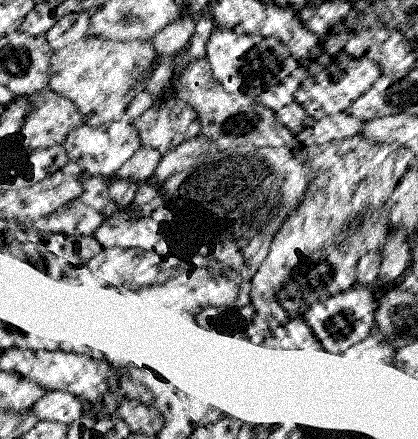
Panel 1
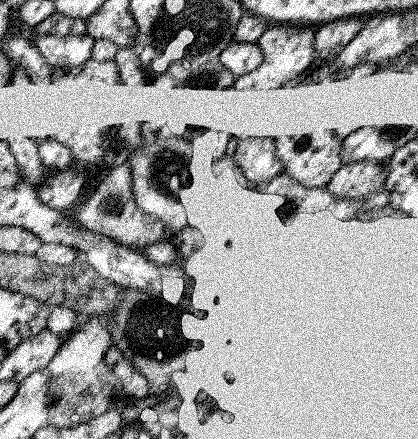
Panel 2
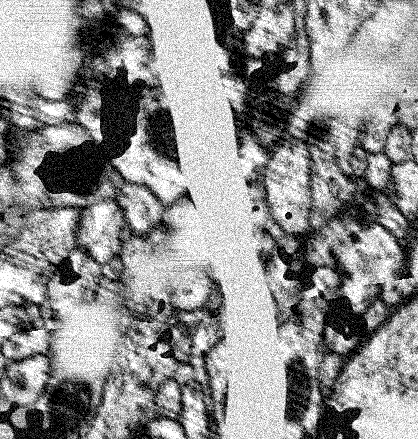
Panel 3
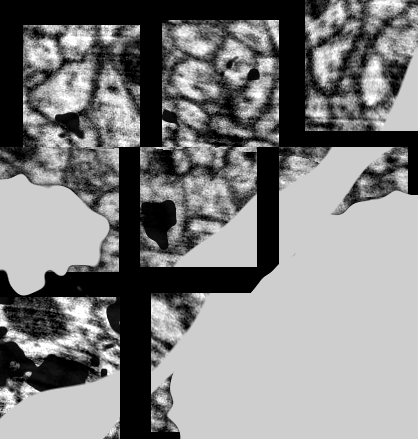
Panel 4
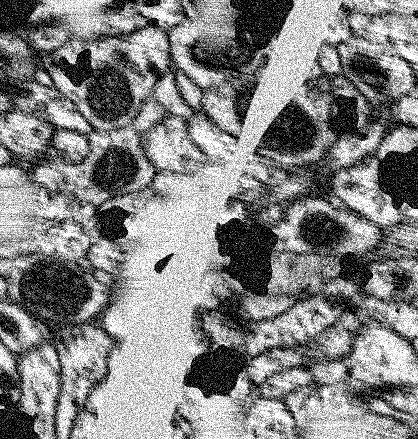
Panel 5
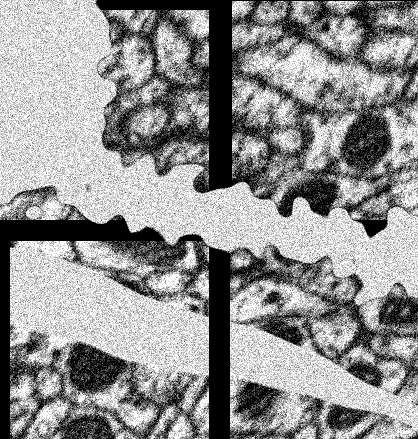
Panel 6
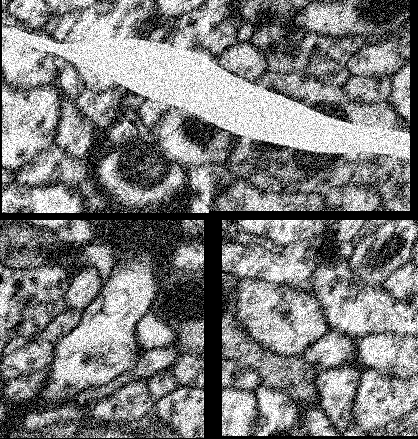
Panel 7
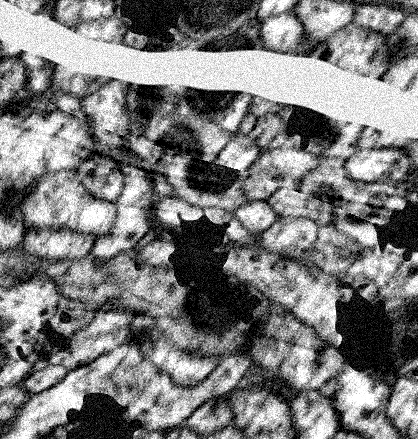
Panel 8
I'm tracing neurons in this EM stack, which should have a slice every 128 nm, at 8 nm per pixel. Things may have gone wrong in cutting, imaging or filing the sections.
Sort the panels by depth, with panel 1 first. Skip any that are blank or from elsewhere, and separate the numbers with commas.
1, 6, 5, 8, 2, 7, 4, 3

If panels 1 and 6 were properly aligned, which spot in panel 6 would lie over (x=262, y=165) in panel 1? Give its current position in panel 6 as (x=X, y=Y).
(x=104, y=253)

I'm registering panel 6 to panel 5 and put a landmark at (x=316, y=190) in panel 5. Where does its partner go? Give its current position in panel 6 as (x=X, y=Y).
(x=291, y=282)

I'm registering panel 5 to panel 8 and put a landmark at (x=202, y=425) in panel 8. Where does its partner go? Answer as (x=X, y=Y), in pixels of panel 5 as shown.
(x=286, y=383)

